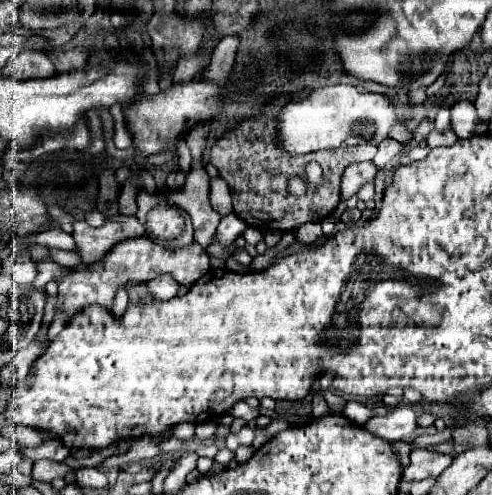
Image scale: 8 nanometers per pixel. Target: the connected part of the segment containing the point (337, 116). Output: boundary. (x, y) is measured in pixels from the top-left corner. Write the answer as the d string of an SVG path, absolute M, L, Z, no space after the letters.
M352 85L310 89L310 93L304 99L290 101L282 107L278 115L278 123L280 121L292 121L292 125L286 125L284 131L278 131L276 125L278 147L294 155L304 155L320 149L364 145L364 143L378 145L388 137L388 131L398 123L396 109L388 97L374 93L360 93Z

